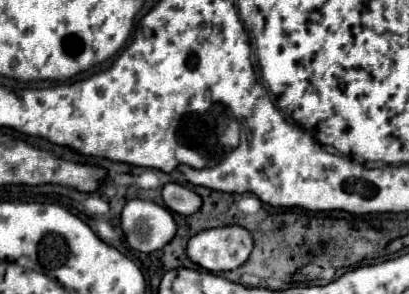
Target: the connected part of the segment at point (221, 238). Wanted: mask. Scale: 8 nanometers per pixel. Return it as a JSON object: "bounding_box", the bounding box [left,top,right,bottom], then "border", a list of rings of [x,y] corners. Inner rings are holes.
{"bounding_box":[187,225,253,273],"border":[[[229,225],[221,229],[209,229],[205,239],[195,239],[193,235],[187,243],[187,257],[199,267],[221,273],[241,267],[253,251],[251,233],[239,225]]]}

